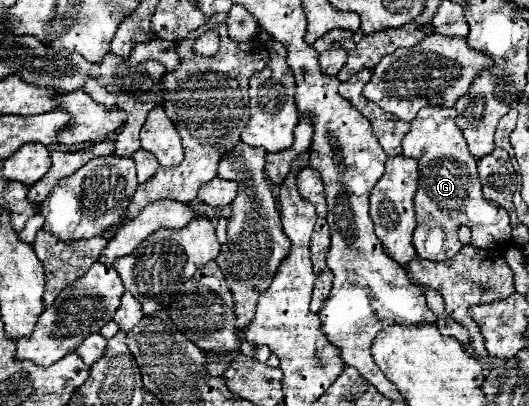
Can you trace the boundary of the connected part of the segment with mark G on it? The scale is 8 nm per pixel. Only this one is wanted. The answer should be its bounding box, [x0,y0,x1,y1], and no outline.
[403,107,511,261]

